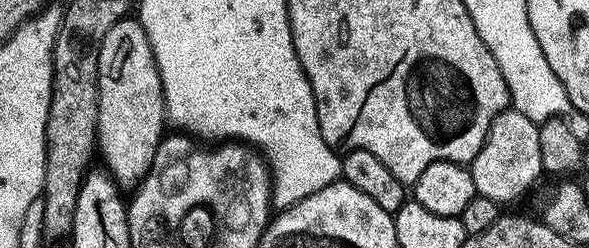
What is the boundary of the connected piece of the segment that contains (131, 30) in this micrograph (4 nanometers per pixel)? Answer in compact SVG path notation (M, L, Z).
M126 20L111 28L99 56L97 150L104 169L122 188L136 188L149 175L167 131L165 93L149 37L140 21Z

